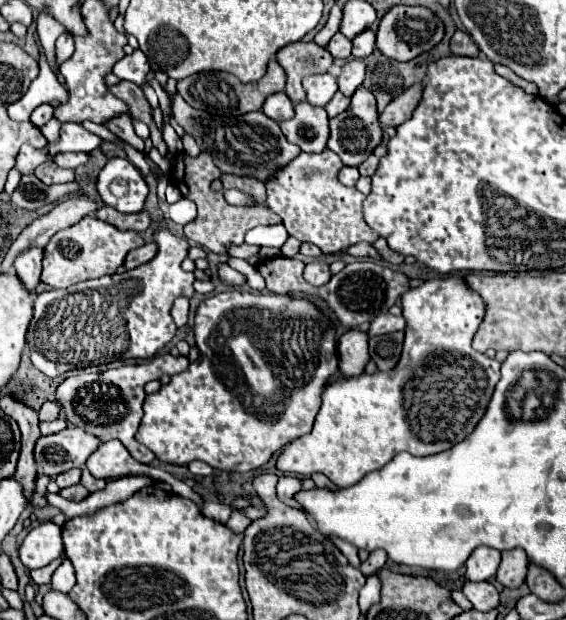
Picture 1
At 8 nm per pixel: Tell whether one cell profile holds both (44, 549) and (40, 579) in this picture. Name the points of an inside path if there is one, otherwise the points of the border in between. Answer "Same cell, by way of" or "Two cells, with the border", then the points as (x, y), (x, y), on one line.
Two cells, with the border (30, 570), (46, 567), (47, 565), (49, 565), (49, 563), (55, 561), (55, 559), (62, 558)

